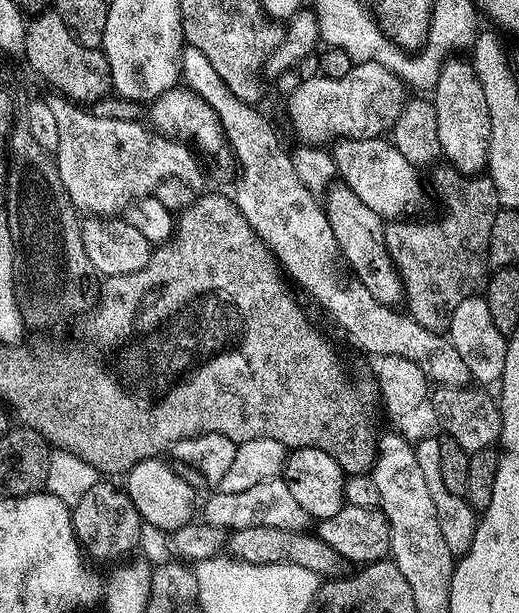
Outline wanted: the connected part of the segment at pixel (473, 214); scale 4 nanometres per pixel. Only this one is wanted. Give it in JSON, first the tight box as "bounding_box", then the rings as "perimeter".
{"bounding_box":[384,162,502,334],"perimeter":[[[447,162],[437,163],[431,172],[432,192],[440,203],[440,217],[437,220],[396,218],[385,223],[384,233],[390,258],[404,283],[411,318],[426,330],[444,334],[455,308],[485,287],[490,272],[490,229],[502,209],[498,190],[488,175],[468,175]]]}

